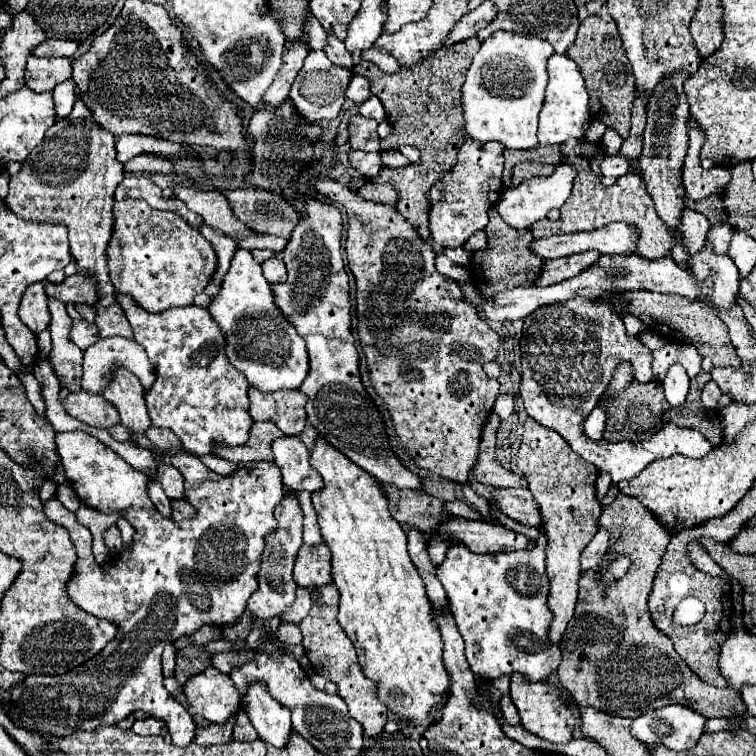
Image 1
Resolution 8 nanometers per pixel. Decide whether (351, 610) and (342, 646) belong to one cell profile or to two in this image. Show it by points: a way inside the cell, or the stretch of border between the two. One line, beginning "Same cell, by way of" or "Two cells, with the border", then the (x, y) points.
Two cells, with the border (337, 587), (339, 592), (337, 619), (343, 631), (346, 632), (346, 636), (352, 640), (360, 666), (362, 666)

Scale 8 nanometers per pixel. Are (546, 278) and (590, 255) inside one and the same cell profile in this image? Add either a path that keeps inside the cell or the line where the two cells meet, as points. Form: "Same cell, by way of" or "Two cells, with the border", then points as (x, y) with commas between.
Same cell, by way of (562, 273)

